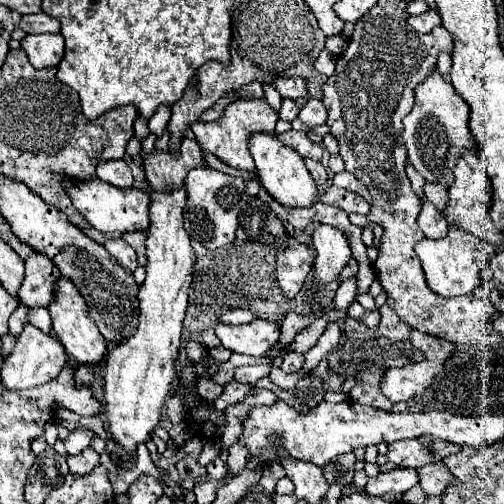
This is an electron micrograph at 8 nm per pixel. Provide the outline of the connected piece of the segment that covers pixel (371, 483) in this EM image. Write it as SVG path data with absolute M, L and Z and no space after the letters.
M396 468L390 472L380 472L374 478L368 478L364 492L370 496L382 496L388 492L406 492L418 484L414 468Z

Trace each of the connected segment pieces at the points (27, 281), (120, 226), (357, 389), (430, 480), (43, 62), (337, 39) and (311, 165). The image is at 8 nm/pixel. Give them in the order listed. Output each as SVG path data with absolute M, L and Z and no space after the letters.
M32 254L26 260L26 274L18 290L18 298L24 306L48 306L52 302L52 274L54 280L60 272L42 254Z
M100 178L88 180L88 182L64 182L66 190L74 202L74 208L100 232L104 234L126 234L126 232L138 232L148 228L148 192L142 192L138 188L116 188Z
M372 366L368 372L360 372L356 378L360 380L358 386L354 386L354 390L350 392L350 398L354 402L378 408L378 410L390 410L392 402L388 402L388 398L384 398L380 394L380 378L382 378L384 370L380 370L378 366Z
M432 462L428 466L418 468L420 476L420 488L430 496L442 496L444 490L454 482L452 474L448 474L448 468L442 462Z
M28 34L20 44L36 68L58 66L64 56L62 34Z
M344 34L326 38L326 50L330 50L334 56L340 56L346 50L346 46L348 46L348 38Z
M304 158L304 162L306 162L306 168L310 170L312 178L316 180L316 184L318 184L318 186L326 184L326 180L328 180L328 172L326 172L326 168L324 168L318 160L312 160L312 158Z

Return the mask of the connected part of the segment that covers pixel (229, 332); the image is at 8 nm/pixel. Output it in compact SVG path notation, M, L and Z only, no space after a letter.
M254 320L248 324L228 326L228 324L216 324L216 336L220 338L222 346L230 352L248 354L248 356L264 356L266 350L270 350L280 336L280 330L276 324L270 324L266 320Z

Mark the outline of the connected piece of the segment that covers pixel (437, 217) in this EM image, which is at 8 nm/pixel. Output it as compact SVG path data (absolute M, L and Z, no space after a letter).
M430 202L422 204L422 212L418 216L418 226L428 238L434 238L434 240L444 238L444 234L448 232L448 224L446 224L444 216Z

